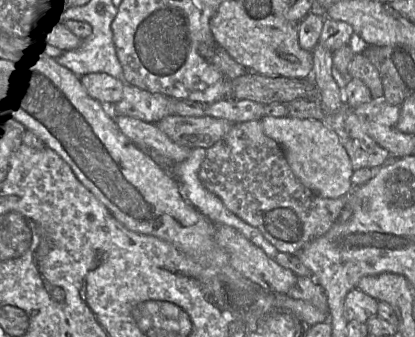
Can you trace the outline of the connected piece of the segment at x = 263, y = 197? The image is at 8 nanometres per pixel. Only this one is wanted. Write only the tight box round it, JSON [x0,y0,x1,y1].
[199,120,345,254]

